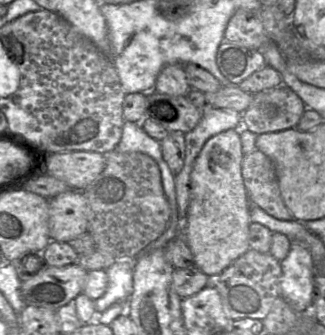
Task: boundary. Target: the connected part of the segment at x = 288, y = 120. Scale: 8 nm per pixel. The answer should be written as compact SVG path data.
M281 85L253 95L242 125L257 135L291 129L298 125L306 108L291 88Z

